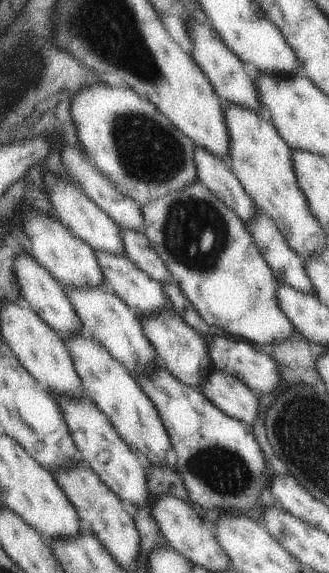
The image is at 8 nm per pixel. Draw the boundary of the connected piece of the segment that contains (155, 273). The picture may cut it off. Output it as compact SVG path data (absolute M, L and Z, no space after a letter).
M130 229L121 230L121 237L126 247L125 256L127 256L128 260L131 260L152 280L159 283L173 283L177 285L163 260L155 253L153 246L143 232Z

